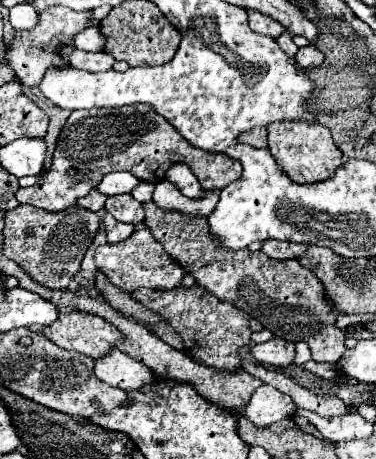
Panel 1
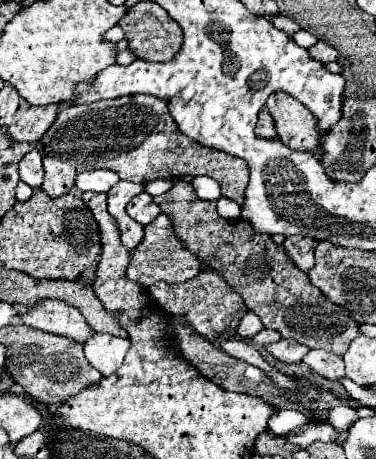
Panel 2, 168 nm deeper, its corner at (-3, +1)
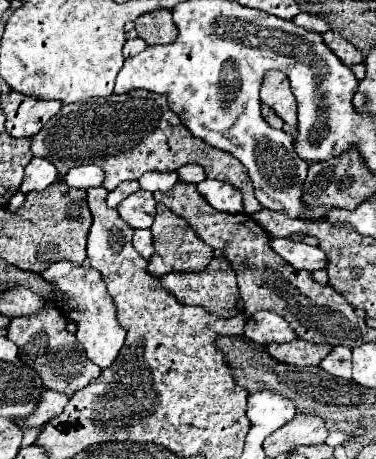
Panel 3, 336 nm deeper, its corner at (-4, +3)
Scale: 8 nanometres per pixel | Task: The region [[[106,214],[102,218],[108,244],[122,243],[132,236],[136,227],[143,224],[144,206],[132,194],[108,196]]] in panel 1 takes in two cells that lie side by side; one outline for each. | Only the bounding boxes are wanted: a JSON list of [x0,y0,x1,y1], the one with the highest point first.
[[105,193,144,227],[102,212,136,244]]

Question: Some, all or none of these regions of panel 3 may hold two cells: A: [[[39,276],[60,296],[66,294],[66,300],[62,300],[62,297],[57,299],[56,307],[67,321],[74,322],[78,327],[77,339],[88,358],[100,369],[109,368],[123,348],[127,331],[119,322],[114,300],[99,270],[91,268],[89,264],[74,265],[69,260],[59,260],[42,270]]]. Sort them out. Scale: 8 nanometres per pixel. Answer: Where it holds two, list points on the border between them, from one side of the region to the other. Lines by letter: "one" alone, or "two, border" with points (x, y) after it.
A: one

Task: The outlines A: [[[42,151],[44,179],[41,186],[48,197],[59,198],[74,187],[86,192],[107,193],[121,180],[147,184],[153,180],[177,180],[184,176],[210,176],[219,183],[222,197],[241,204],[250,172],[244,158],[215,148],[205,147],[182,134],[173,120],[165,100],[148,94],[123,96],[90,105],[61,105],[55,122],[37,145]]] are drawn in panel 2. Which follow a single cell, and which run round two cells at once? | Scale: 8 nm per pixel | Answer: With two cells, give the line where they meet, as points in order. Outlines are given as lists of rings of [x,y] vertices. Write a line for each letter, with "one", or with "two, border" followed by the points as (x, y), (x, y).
A: two, border (121, 179), (110, 168), (90, 169), (80, 172), (75, 177), (74, 183), (76, 186)

